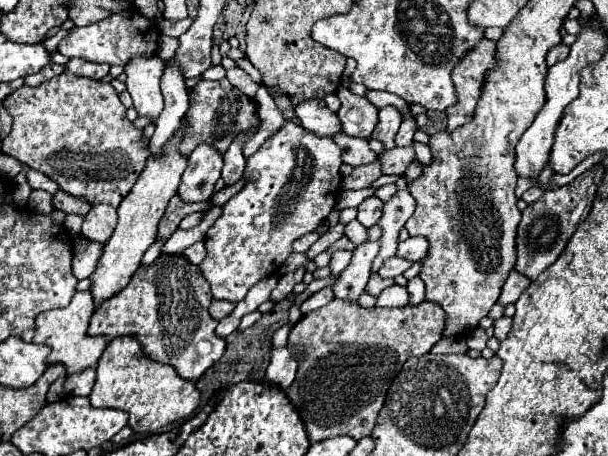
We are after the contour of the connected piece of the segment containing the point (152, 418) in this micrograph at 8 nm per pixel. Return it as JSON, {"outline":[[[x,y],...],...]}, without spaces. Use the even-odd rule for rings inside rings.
{"outline":[[[135,336],[111,340],[97,362],[97,380],[89,394],[95,408],[117,408],[129,414],[129,426],[137,434],[155,434],[161,426],[191,416],[201,392],[193,380],[181,378],[173,366],[151,360]]]}

